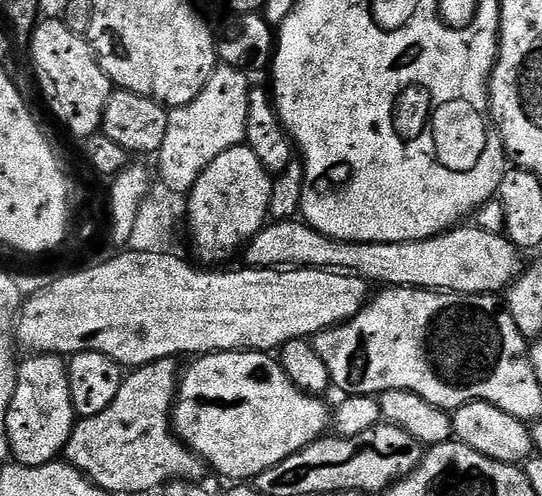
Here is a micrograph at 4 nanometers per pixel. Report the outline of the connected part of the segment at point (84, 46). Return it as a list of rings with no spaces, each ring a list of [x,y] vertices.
[[[60,18],[41,19],[32,31],[30,43],[36,80],[40,83],[40,92],[49,110],[79,138],[97,135],[114,85],[102,70],[91,43],[85,37],[71,32]]]

